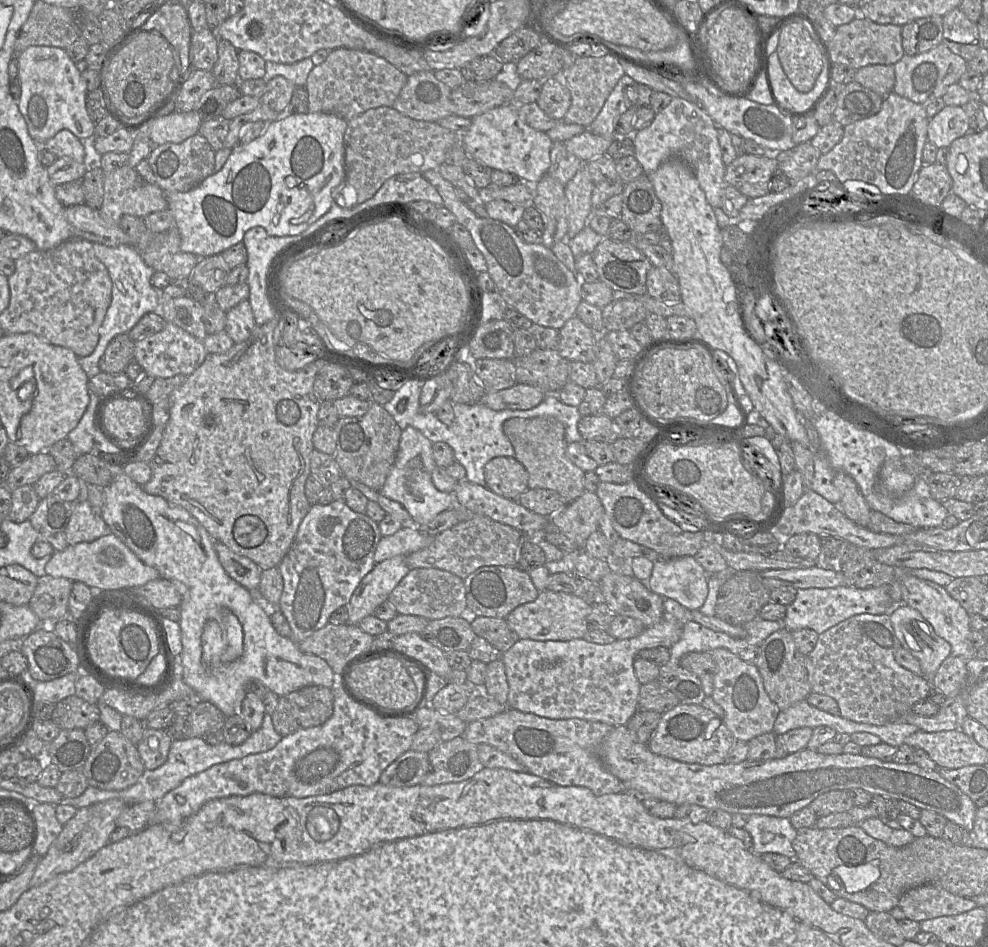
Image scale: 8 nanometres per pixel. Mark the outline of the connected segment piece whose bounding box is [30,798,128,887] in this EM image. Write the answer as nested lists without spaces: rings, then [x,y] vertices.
[[[113,798],[78,809],[63,825],[61,833],[41,858],[30,881],[30,887],[37,887],[59,874],[74,870],[106,846],[110,834],[117,828],[116,819],[127,806],[121,799]]]

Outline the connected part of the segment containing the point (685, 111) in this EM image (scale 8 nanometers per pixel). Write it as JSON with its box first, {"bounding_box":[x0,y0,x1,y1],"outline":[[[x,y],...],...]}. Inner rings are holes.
{"bounding_box":[632,97,726,207],"outline":[[[672,97],[671,102],[656,113],[652,123],[632,135],[634,156],[645,175],[654,172],[668,159],[680,159],[694,172],[711,207],[720,207],[722,190],[726,187],[726,165],[718,141],[718,126],[693,100]]]}

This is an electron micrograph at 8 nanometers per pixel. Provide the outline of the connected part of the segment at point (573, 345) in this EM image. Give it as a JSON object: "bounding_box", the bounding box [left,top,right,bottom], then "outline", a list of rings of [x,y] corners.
{"bounding_box":[557,316,598,363],"outline":[[[574,316],[559,329],[559,334],[557,351],[563,358],[570,362],[592,363],[597,354],[598,333]]]}

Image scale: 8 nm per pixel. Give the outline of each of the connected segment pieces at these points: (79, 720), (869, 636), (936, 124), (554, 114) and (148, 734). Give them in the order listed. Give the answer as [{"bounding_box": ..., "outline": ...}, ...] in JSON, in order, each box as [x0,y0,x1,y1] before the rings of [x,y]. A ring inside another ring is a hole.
[{"bounding_box":[52,695,100,729],"outline":[[[76,695],[69,696],[55,704],[52,721],[62,729],[86,729],[100,721],[97,704],[90,704]]]},{"bounding_box":[805,614,931,725],"outline":[[[858,614],[818,635],[814,649],[805,656],[811,692],[833,698],[843,718],[871,725],[905,722],[912,706],[926,699],[931,685],[899,665],[895,651],[902,647],[890,615]]]},{"bounding_box":[928,106,969,148],"outline":[[[945,106],[942,111],[935,115],[928,123],[928,141],[933,143],[937,148],[949,147],[952,142],[969,132],[969,119],[963,107]]]},{"bounding_box":[536,78,571,121],"outline":[[[550,78],[542,85],[536,103],[547,116],[562,121],[571,105],[571,95],[566,86]]]},{"bounding_box":[136,727,172,770],"outline":[[[144,727],[136,747],[146,770],[155,770],[166,762],[172,741],[166,730]]]}]

